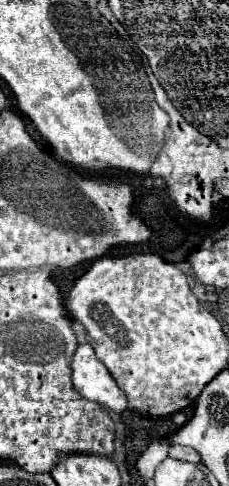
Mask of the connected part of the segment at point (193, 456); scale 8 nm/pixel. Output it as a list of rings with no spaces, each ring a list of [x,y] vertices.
[[[171,446],[169,448],[169,456],[171,458],[177,458],[177,460],[193,462],[193,464],[199,464],[201,462],[201,456],[193,448],[187,448],[187,446]]]

